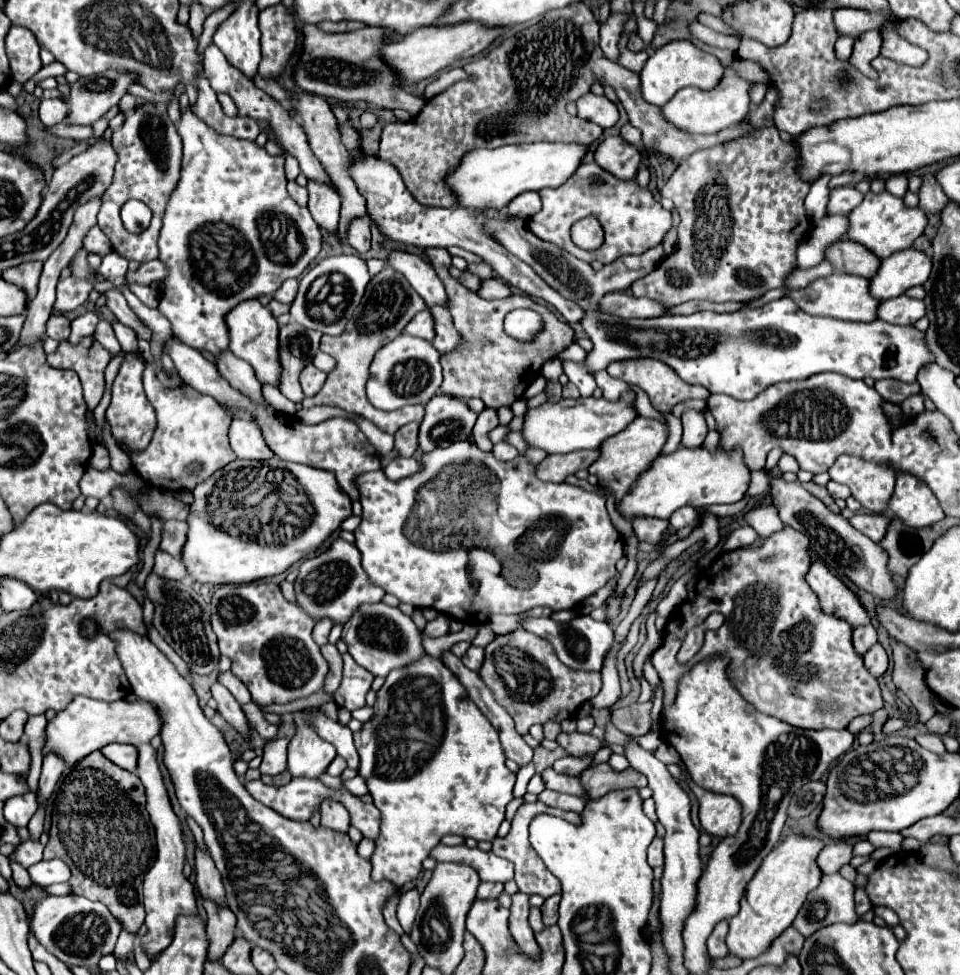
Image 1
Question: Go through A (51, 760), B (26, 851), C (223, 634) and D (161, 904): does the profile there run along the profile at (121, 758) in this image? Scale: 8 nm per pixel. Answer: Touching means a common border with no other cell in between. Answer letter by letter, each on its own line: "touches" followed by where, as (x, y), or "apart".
A: apart
B: apart
C: apart
D: touches (137, 759)

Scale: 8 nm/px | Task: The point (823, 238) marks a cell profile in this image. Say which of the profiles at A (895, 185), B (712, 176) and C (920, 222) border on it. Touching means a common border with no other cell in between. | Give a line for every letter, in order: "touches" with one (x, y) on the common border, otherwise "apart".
A: apart
B: touches (797, 249)
C: touches (849, 226)

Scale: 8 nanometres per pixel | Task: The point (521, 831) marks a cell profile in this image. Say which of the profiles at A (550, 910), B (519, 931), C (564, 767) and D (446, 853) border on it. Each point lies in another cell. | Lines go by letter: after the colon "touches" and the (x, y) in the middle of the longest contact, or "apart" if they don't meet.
A: touches (552, 895)
B: touches (524, 892)
C: apart
D: touches (506, 859)

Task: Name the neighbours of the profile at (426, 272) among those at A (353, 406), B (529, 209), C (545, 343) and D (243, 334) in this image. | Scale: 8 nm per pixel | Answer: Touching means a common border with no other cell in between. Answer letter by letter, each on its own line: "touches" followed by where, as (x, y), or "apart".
A: touches (409, 284)
B: apart
C: touches (439, 278)
D: apart

